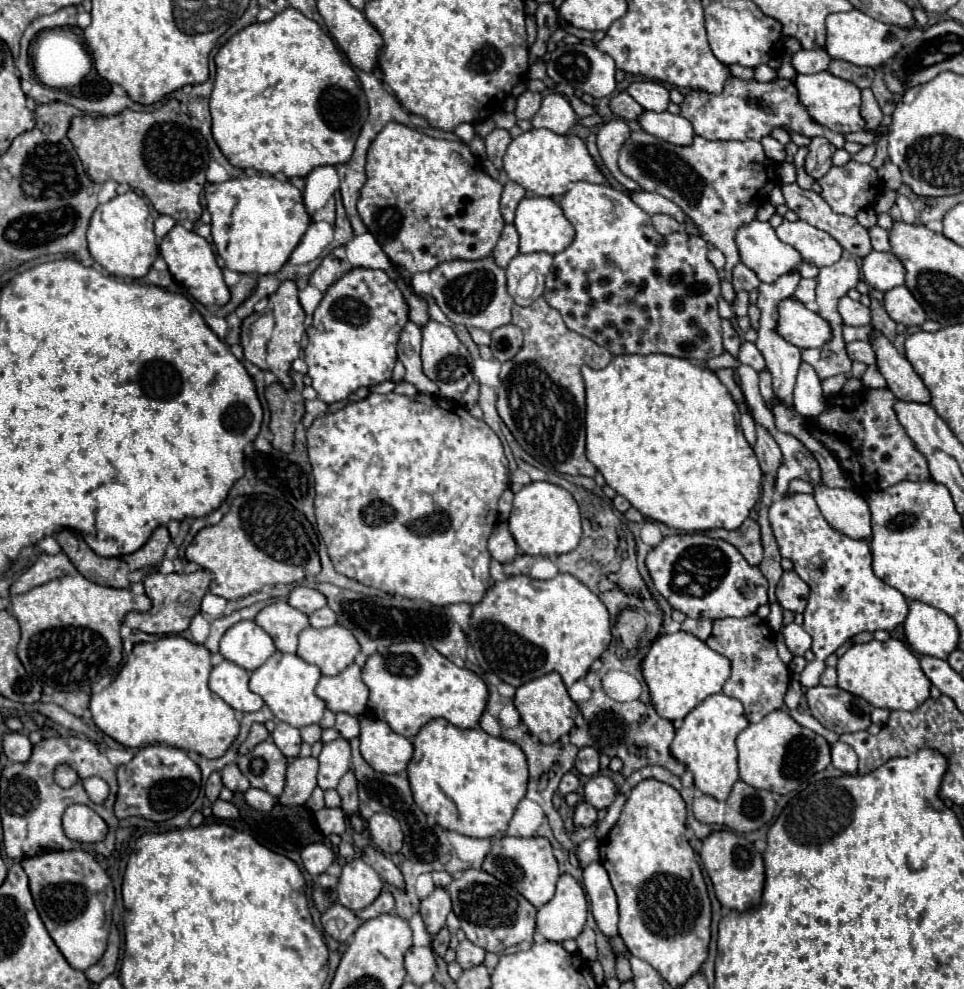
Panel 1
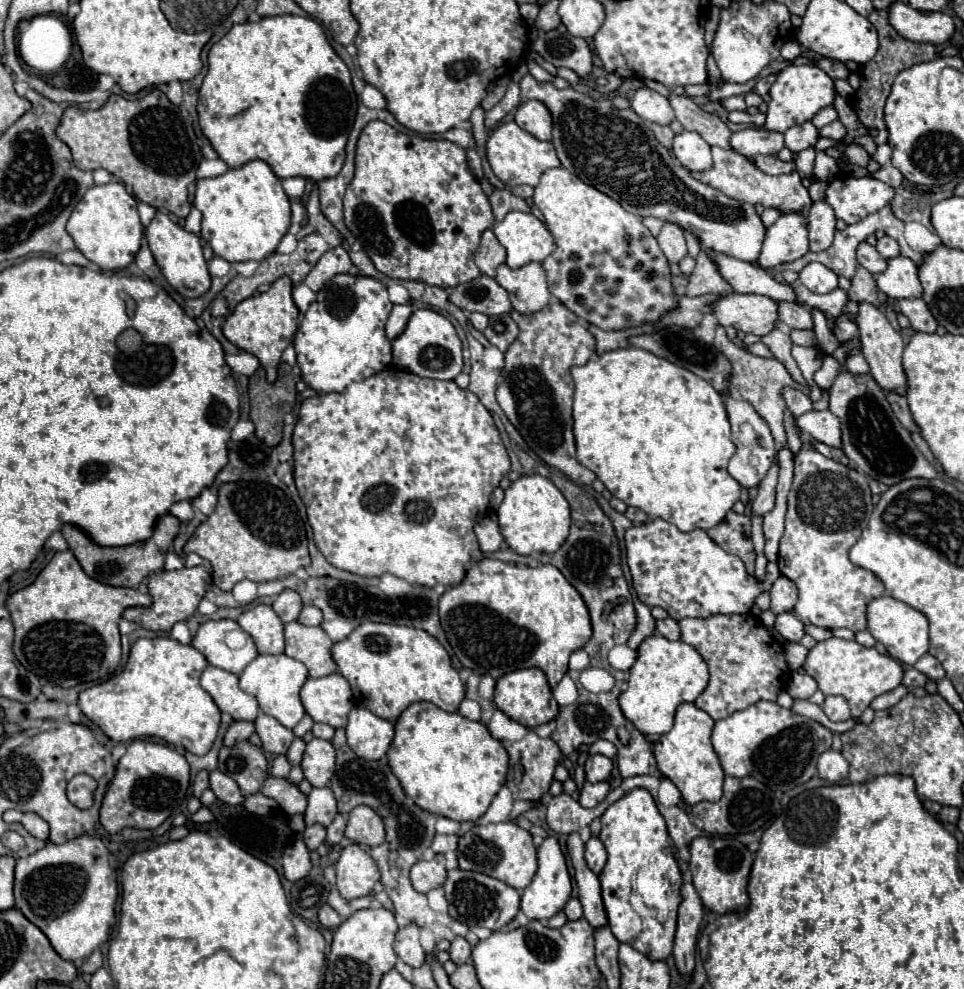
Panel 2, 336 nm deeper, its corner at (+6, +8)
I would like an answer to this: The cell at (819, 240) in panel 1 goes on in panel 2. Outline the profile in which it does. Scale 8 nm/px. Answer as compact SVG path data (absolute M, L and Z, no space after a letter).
M813 202L813 210L807 214L809 222L809 250L821 252L833 244L835 214L827 202Z

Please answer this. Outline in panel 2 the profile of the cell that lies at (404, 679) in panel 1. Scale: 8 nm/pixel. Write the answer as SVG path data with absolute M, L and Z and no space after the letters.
M365 622L345 640L333 644L333 660L337 662L341 676L351 684L355 704L391 722L395 722L413 702L425 700L445 712L457 712L457 706L465 698L465 684L453 668L447 650L425 630Z

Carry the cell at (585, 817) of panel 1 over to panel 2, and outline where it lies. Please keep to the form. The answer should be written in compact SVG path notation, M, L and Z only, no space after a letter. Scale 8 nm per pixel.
M585 782L579 796L579 804L585 808L595 808L599 802L603 802L607 792L609 792L609 782L597 782L597 784Z

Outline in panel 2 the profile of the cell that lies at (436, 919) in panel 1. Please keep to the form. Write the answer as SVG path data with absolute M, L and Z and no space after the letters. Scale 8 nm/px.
M437 854L433 860L417 862L411 868L411 884L417 892L427 894L433 888L441 888L447 878L447 868L445 868L445 858Z

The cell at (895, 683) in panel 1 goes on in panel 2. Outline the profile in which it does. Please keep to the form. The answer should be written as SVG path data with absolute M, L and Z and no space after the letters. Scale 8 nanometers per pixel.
M835 636L825 642L817 642L809 650L803 670L817 680L819 690L825 696L829 694L843 696L851 706L853 718L859 718L873 698L895 690L903 680L903 666L893 656L879 654L875 648L865 648L855 640L841 640Z

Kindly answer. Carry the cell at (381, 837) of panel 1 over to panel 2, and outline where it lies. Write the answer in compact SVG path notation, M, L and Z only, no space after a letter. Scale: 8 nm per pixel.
M357 806L349 814L347 828L345 828L345 838L353 840L357 844L379 846L385 840L383 820L377 816L377 812L373 808Z

